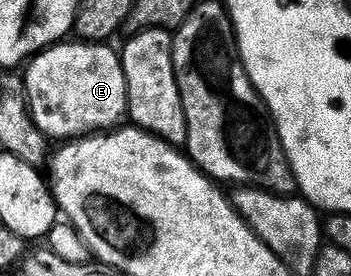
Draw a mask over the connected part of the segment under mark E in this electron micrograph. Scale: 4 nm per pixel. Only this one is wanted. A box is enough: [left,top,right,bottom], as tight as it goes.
[23,39,128,133]

